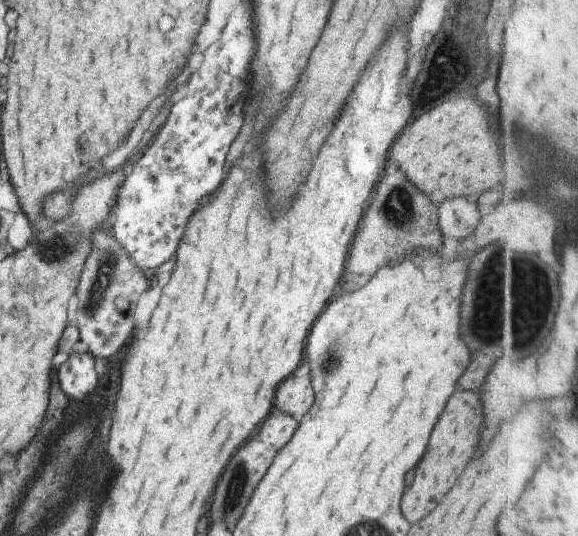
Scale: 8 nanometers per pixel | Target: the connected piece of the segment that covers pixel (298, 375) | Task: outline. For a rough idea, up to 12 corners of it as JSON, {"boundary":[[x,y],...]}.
{"boundary":[[307,362],[279,384],[277,410],[299,418],[311,408]]}

